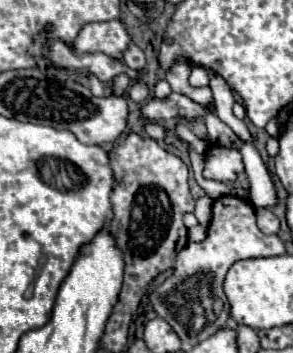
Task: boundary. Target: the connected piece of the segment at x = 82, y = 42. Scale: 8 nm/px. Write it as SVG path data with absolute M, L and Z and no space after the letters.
M116 18L116 20L108 20L108 22L84 24L82 30L78 32L76 40L70 44L70 50L76 56L104 52L106 56L124 62L124 52L130 44L134 44L132 36L124 28L124 22L120 18Z

